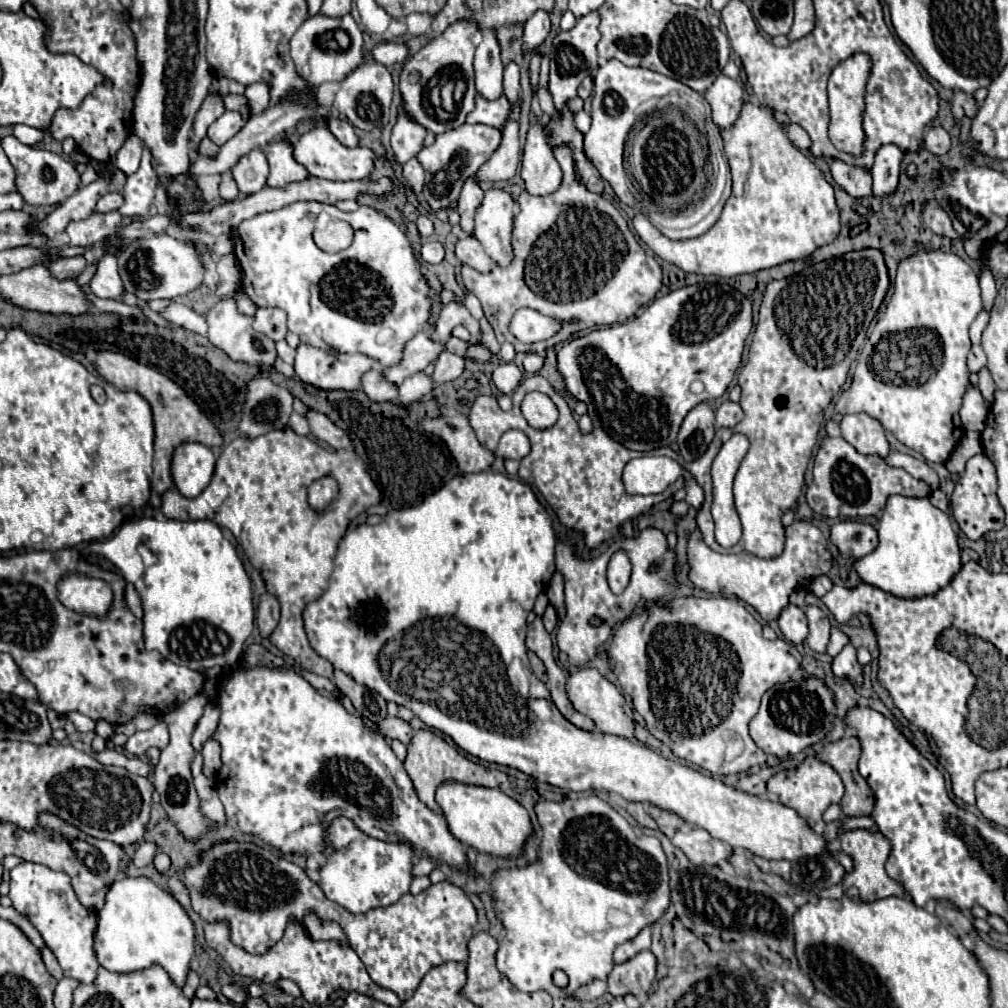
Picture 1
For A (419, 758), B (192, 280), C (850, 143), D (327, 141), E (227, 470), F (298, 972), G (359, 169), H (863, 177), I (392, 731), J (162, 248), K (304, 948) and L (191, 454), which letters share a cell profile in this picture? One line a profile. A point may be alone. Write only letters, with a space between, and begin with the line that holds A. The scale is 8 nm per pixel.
A
B J
C
D G
E
F K
H
I
L

